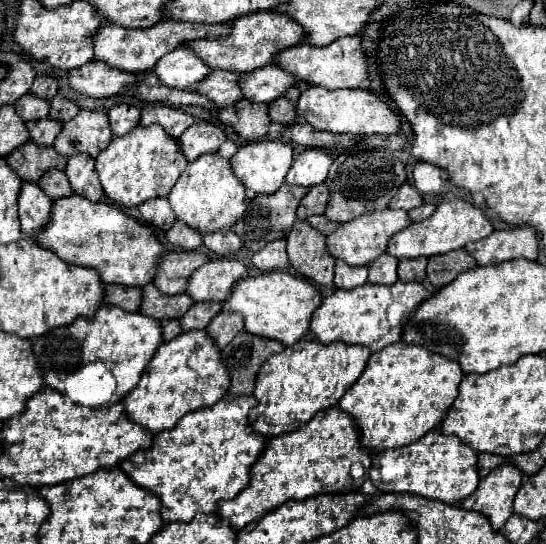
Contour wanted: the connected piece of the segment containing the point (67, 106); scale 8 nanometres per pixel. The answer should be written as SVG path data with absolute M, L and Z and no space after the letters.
M57 94L57 96L51 100L51 112L49 112L51 118L55 118L55 120L59 120L59 122L65 124L65 122L73 120L77 114L79 114L79 106L73 104L71 100L63 98L61 94Z

